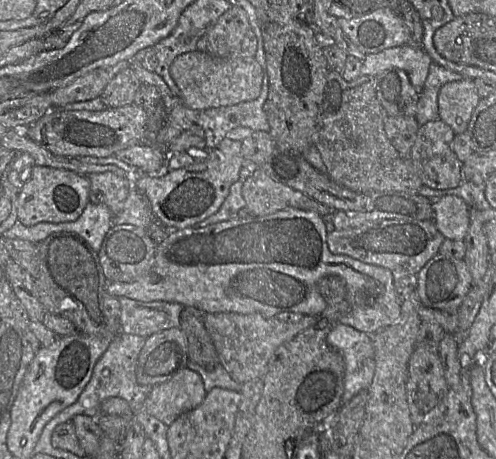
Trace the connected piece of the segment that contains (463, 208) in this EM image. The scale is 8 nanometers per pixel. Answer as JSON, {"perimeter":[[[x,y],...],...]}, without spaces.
{"perimeter":[[[446,195],[433,201],[432,210],[437,229],[446,240],[464,241],[470,224],[470,207],[464,199]]]}

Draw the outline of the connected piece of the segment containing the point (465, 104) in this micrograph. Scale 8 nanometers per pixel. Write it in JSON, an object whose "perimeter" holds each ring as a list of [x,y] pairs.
{"perimeter":[[[473,79],[448,82],[438,92],[437,118],[455,134],[464,133],[480,99]]]}

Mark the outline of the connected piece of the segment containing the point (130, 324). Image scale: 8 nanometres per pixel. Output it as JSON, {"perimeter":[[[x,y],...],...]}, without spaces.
{"perimeter":[[[117,297],[120,305],[120,331],[148,337],[164,329],[178,328],[182,306],[165,301],[141,301]]]}

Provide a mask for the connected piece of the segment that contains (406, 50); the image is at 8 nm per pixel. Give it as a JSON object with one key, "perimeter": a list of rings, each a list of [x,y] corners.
{"perimeter":[[[397,46],[366,55],[362,60],[360,74],[376,76],[390,69],[404,70],[416,92],[421,95],[431,63],[430,56],[423,48]]]}

